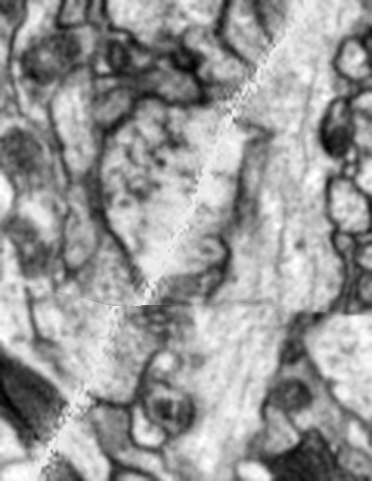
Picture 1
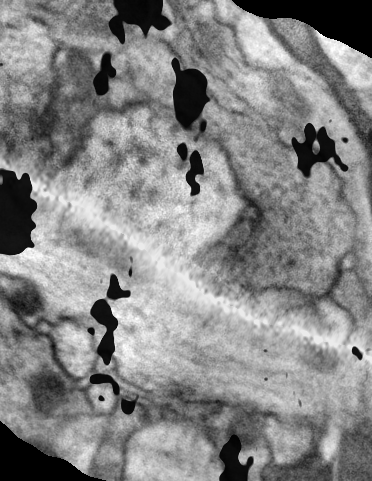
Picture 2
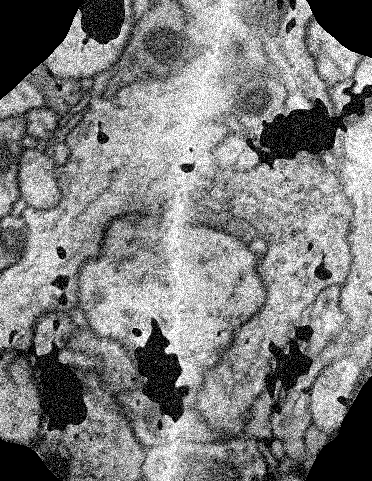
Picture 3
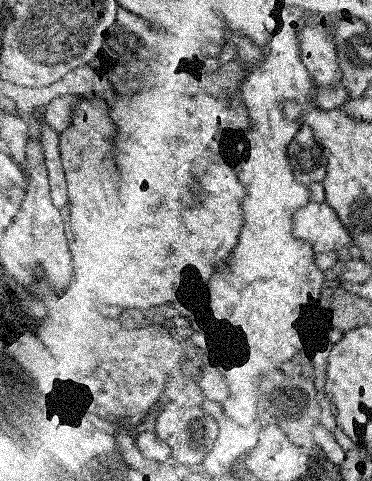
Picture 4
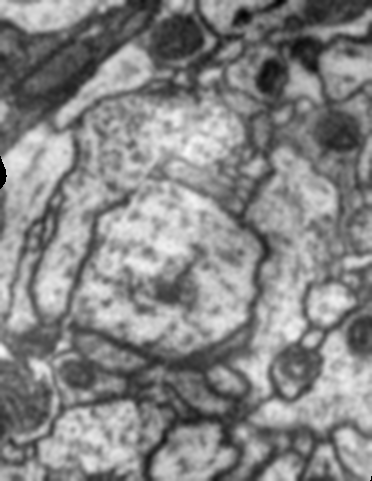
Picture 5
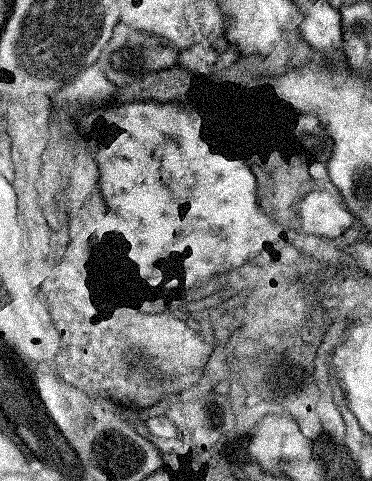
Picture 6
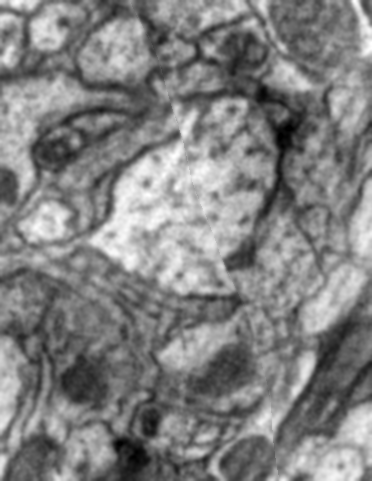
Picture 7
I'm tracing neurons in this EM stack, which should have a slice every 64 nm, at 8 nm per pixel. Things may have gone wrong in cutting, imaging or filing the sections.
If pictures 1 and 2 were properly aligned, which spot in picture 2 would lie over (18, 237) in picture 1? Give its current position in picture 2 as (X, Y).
(285, 85)

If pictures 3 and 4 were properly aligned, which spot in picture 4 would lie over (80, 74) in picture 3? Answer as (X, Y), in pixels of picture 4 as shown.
(344, 337)

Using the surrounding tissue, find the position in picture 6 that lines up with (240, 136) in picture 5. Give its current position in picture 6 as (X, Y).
(197, 351)

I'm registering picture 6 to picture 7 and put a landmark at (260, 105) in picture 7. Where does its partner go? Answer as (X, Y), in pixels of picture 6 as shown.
(116, 112)

